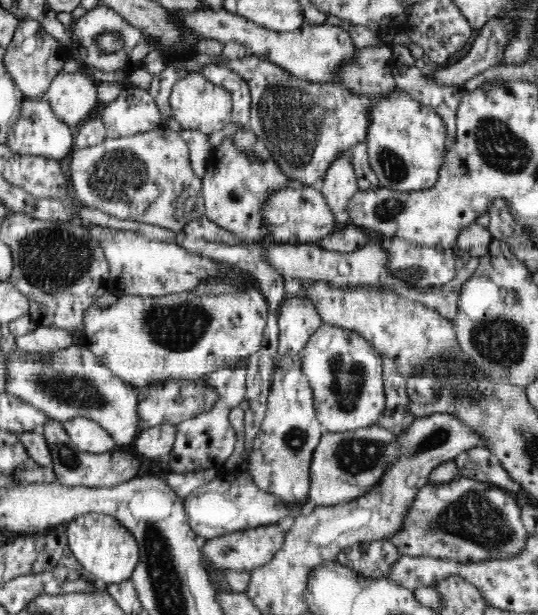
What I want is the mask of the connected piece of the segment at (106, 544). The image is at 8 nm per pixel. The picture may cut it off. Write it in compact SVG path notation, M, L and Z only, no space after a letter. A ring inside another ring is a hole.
M87 513L66 524L68 545L79 564L100 578L105 584L120 583L132 578L140 558L140 547L136 538L116 518L102 513Z

